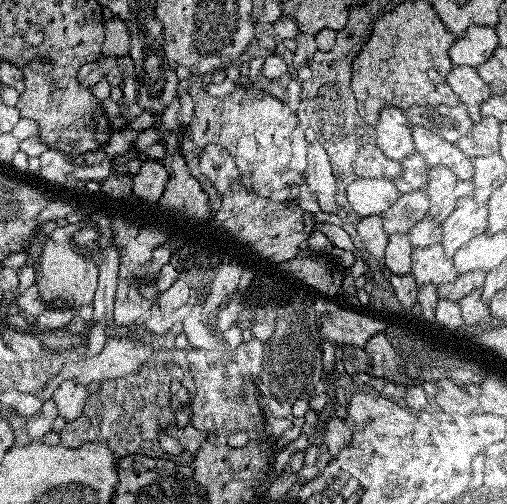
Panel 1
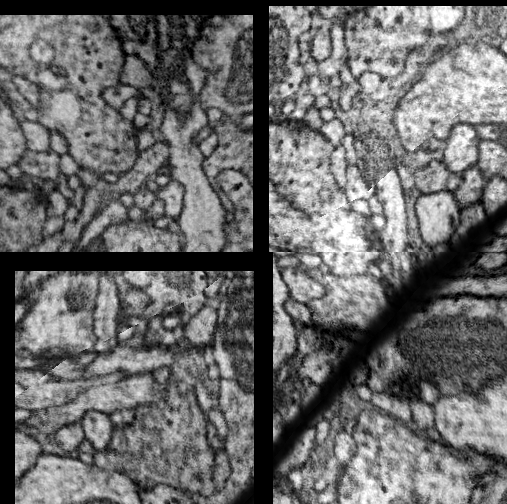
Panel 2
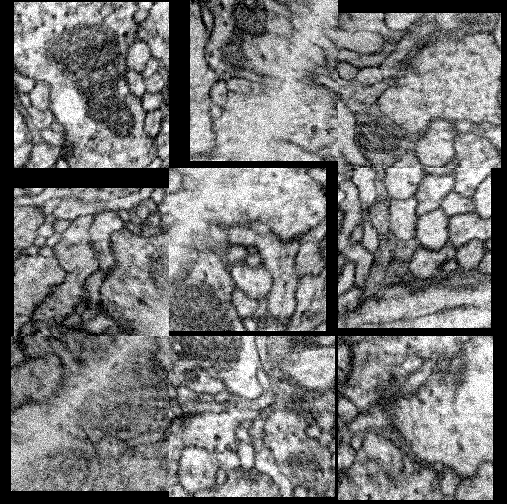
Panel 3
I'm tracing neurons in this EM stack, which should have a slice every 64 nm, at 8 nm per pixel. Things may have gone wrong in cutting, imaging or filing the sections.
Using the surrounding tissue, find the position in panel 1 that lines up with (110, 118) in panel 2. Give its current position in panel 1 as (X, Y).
(86, 97)

